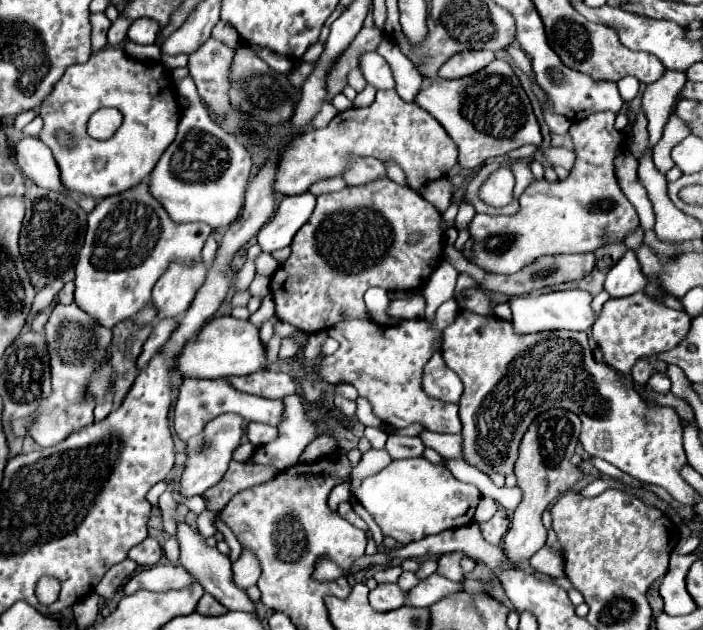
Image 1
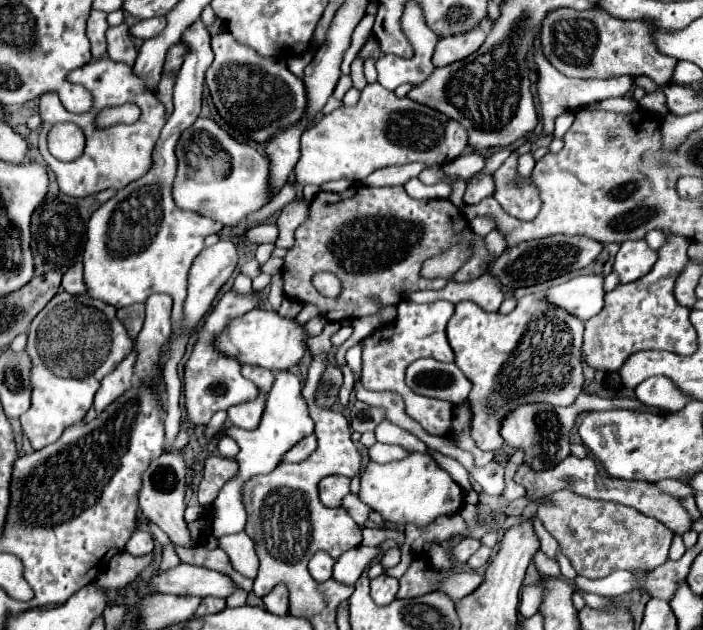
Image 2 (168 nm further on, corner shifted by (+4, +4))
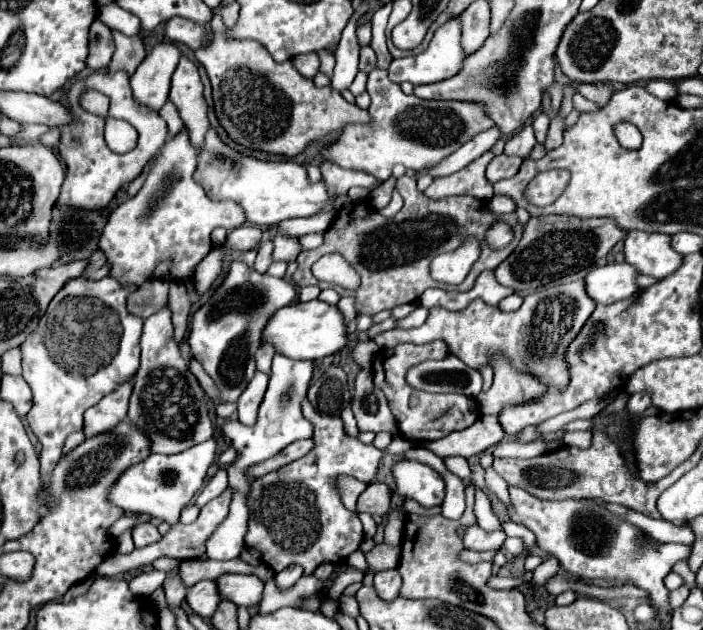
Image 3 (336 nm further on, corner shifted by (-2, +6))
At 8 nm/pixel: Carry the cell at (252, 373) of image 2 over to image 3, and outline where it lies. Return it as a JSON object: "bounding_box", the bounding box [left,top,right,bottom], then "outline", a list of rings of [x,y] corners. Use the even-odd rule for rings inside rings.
{"bounding_box":[254,344,274,374],"outline":[[[262,344],[262,346],[260,346],[260,350],[258,350],[258,352],[256,352],[256,356],[254,356],[254,360],[256,360],[256,368],[258,368],[260,372],[270,374],[272,358],[274,358],[274,348],[272,348],[272,346],[268,346],[268,344]]]}

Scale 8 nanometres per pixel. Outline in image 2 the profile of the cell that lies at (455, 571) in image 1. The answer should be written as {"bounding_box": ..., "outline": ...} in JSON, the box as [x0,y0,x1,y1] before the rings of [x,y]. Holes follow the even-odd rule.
{"bounding_box":[452,536,482,562],"outline":[[[472,536],[462,538],[462,540],[456,542],[456,546],[452,548],[452,556],[454,556],[456,562],[466,562],[480,546],[482,546],[482,542],[480,542],[478,538],[472,538]]]}

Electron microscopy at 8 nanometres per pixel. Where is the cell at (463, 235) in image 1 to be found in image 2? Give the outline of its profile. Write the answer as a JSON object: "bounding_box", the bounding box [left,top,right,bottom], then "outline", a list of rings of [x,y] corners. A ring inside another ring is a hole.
{"bounding_box":[464,172,494,204],"outline":[[[490,172],[476,174],[472,180],[468,180],[468,188],[464,194],[466,204],[478,204],[482,198],[494,194],[494,176]]]}

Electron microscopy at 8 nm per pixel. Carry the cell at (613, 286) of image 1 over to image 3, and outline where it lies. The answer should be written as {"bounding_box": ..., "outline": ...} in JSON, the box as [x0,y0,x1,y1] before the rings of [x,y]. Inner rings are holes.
{"bounding_box":[624,232,682,278],"outline":[[[630,232],[626,234],[624,256],[626,262],[638,268],[640,274],[654,278],[664,278],[682,264],[682,256],[672,250],[670,236],[666,234],[648,234],[648,232]]]}

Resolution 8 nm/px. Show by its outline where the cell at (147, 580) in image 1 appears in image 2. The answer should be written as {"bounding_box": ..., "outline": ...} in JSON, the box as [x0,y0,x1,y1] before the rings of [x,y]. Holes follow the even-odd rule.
{"bounding_box":[152,564,238,598],"outline":[[[180,564],[168,572],[156,572],[152,588],[162,594],[192,594],[200,598],[228,598],[238,590],[230,576],[190,564]]]}

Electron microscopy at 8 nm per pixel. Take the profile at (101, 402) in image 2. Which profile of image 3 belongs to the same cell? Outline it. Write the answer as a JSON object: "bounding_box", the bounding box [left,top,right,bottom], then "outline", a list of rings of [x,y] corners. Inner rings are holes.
{"bounding_box":[84,382,132,436],"outline":[[[132,382],[118,386],[114,392],[106,394],[94,408],[84,414],[84,434],[94,436],[98,432],[106,432],[114,428],[120,420],[126,418],[128,400],[132,394]]]}

